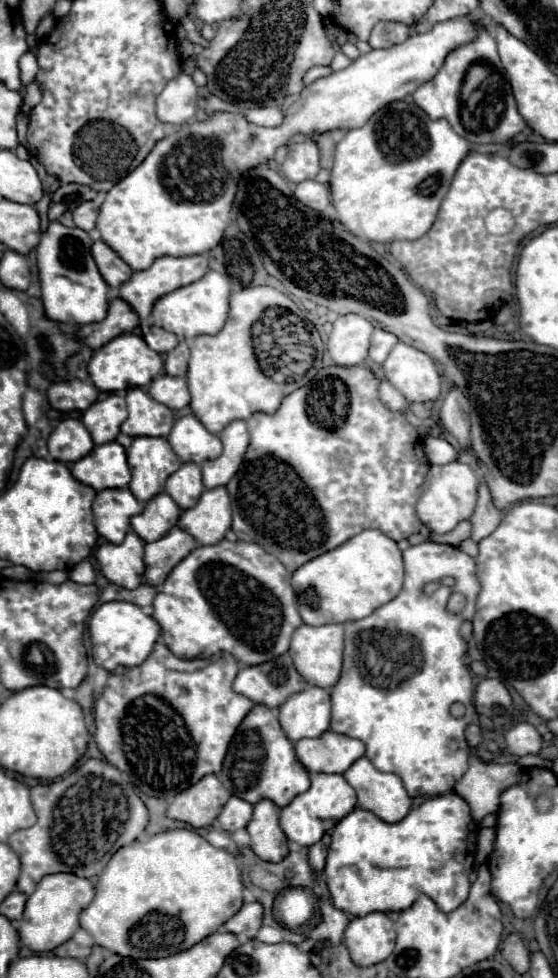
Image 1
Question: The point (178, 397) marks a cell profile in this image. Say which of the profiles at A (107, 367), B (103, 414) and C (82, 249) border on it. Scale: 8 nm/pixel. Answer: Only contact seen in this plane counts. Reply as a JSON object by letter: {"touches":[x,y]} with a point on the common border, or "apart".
{"A":{"touches":[153,378]},"B":"apart","C":"apart"}

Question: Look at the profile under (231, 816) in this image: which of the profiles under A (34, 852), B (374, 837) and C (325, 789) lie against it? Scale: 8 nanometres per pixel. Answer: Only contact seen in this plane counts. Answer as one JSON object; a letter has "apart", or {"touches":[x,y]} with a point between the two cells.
{"A":"apart","B":"apart","C":"apart"}

